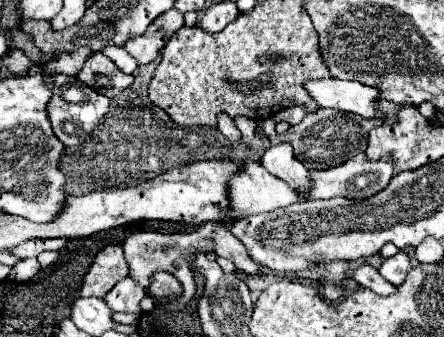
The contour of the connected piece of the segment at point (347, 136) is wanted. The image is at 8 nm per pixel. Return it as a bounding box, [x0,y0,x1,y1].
[261,108,380,170]

